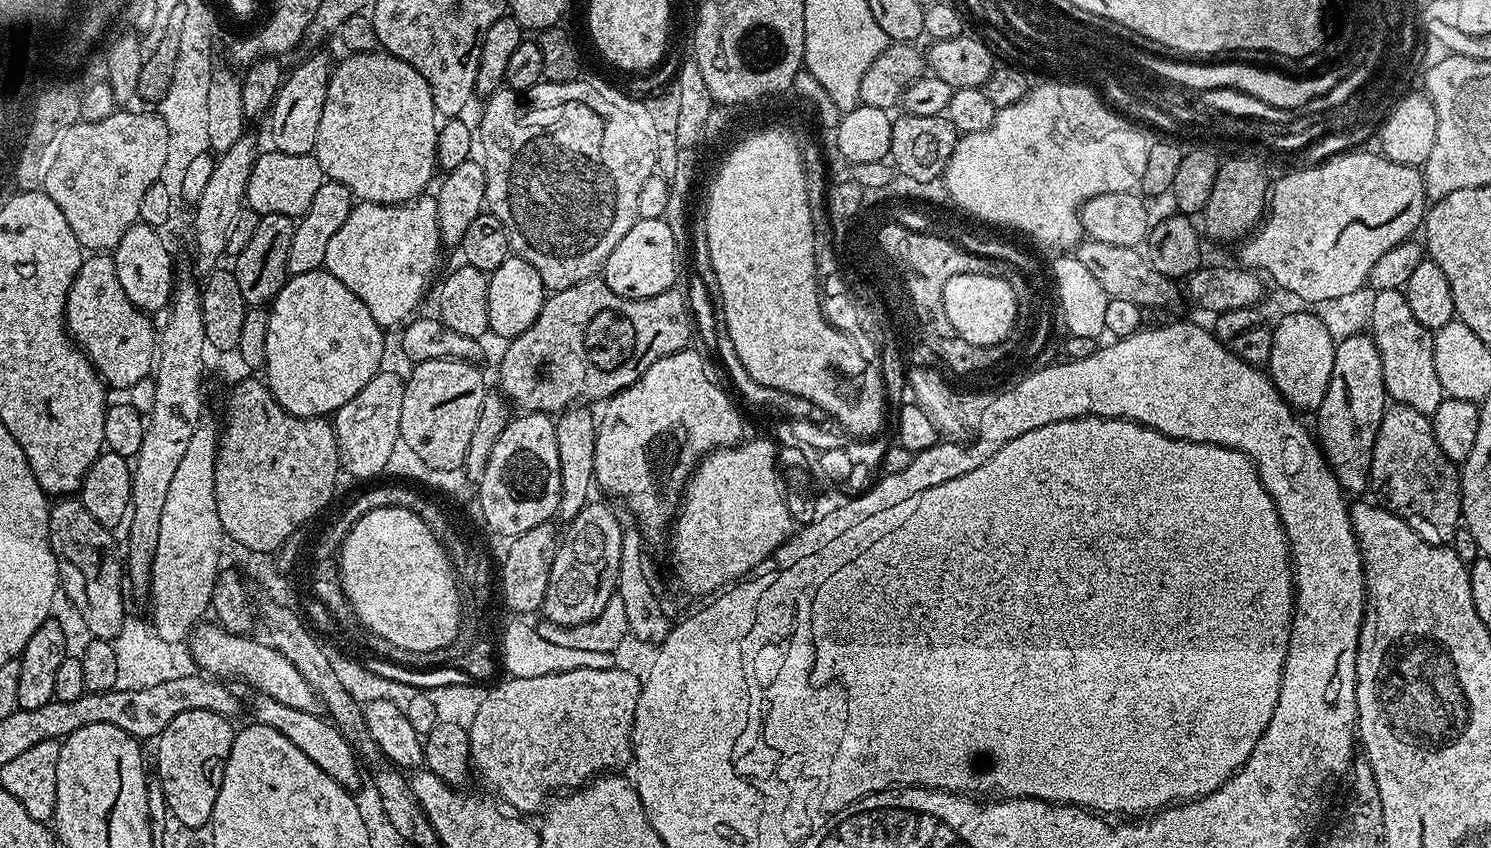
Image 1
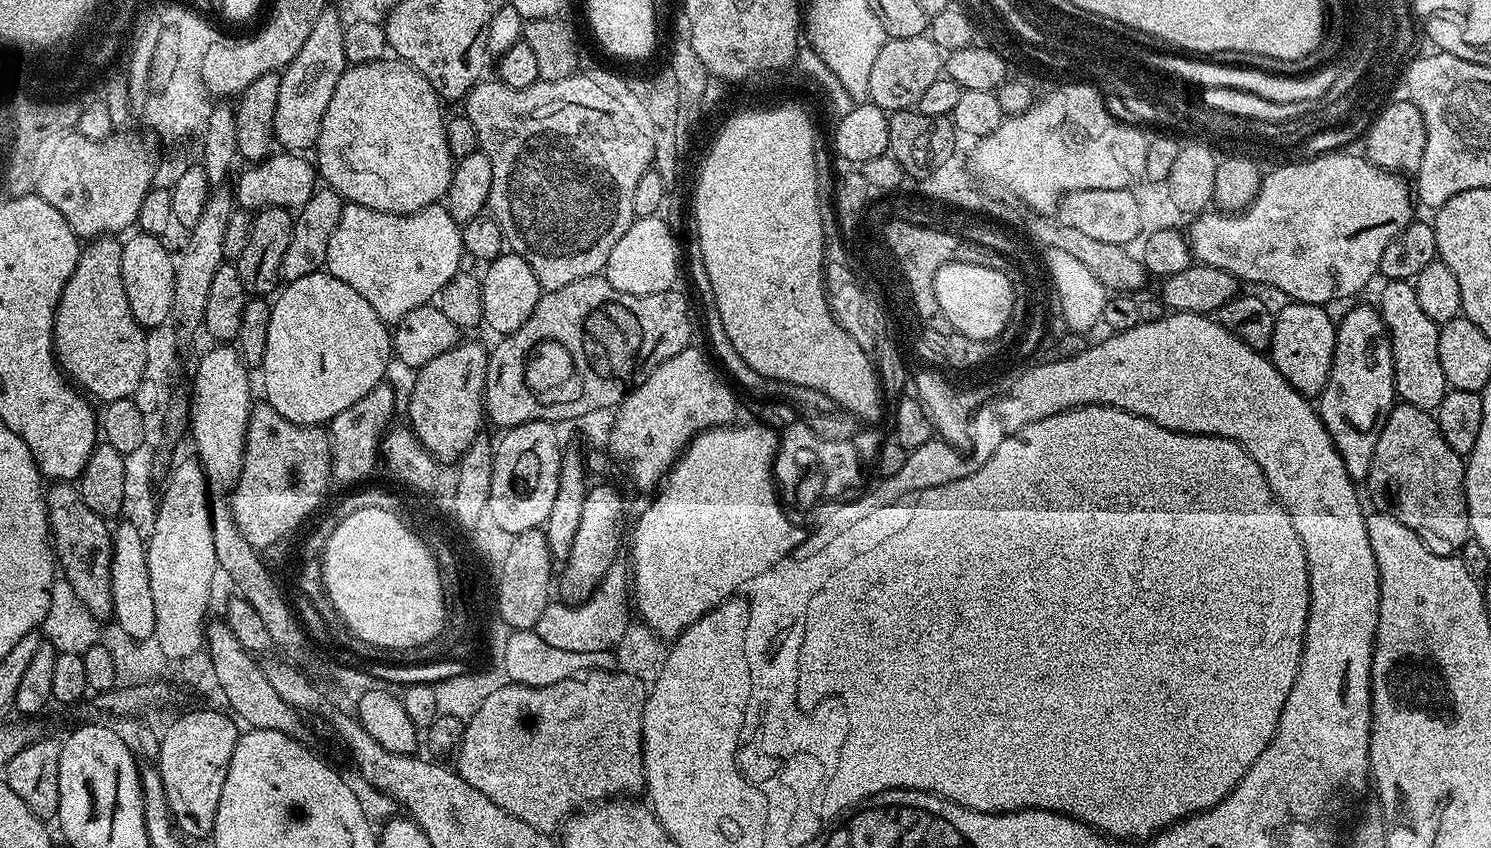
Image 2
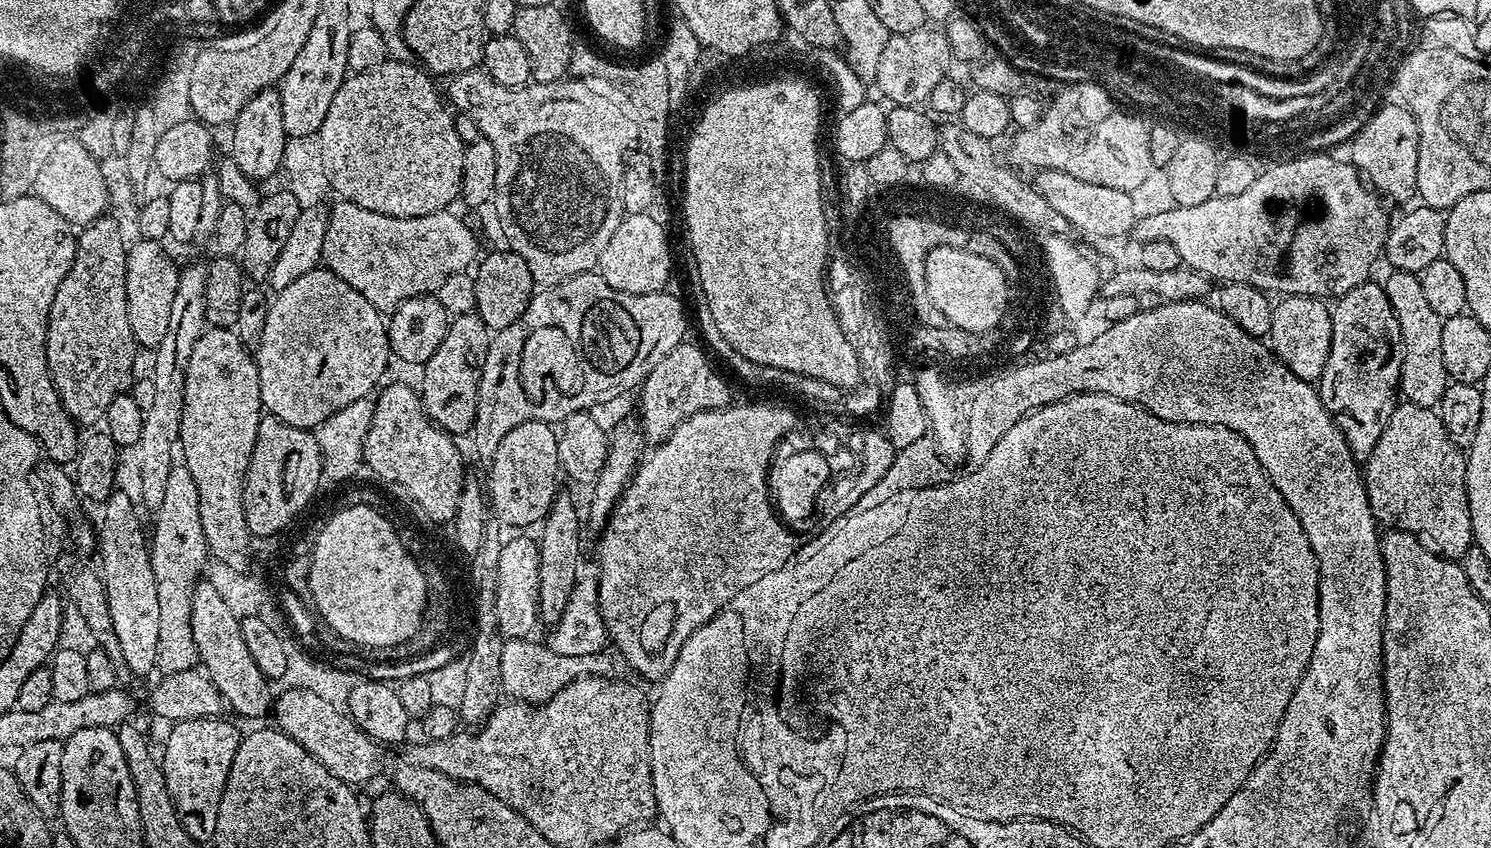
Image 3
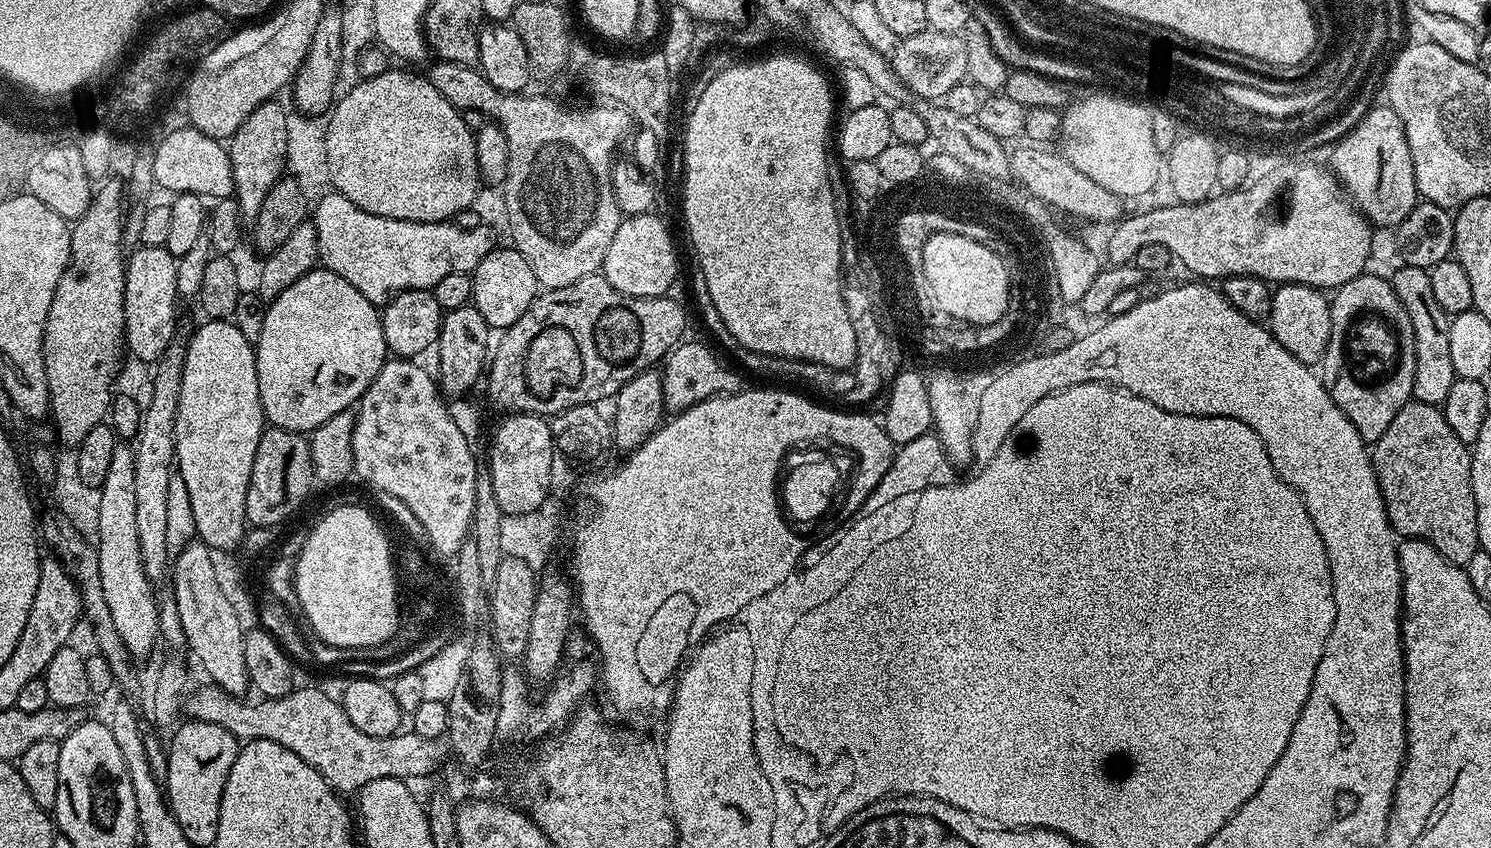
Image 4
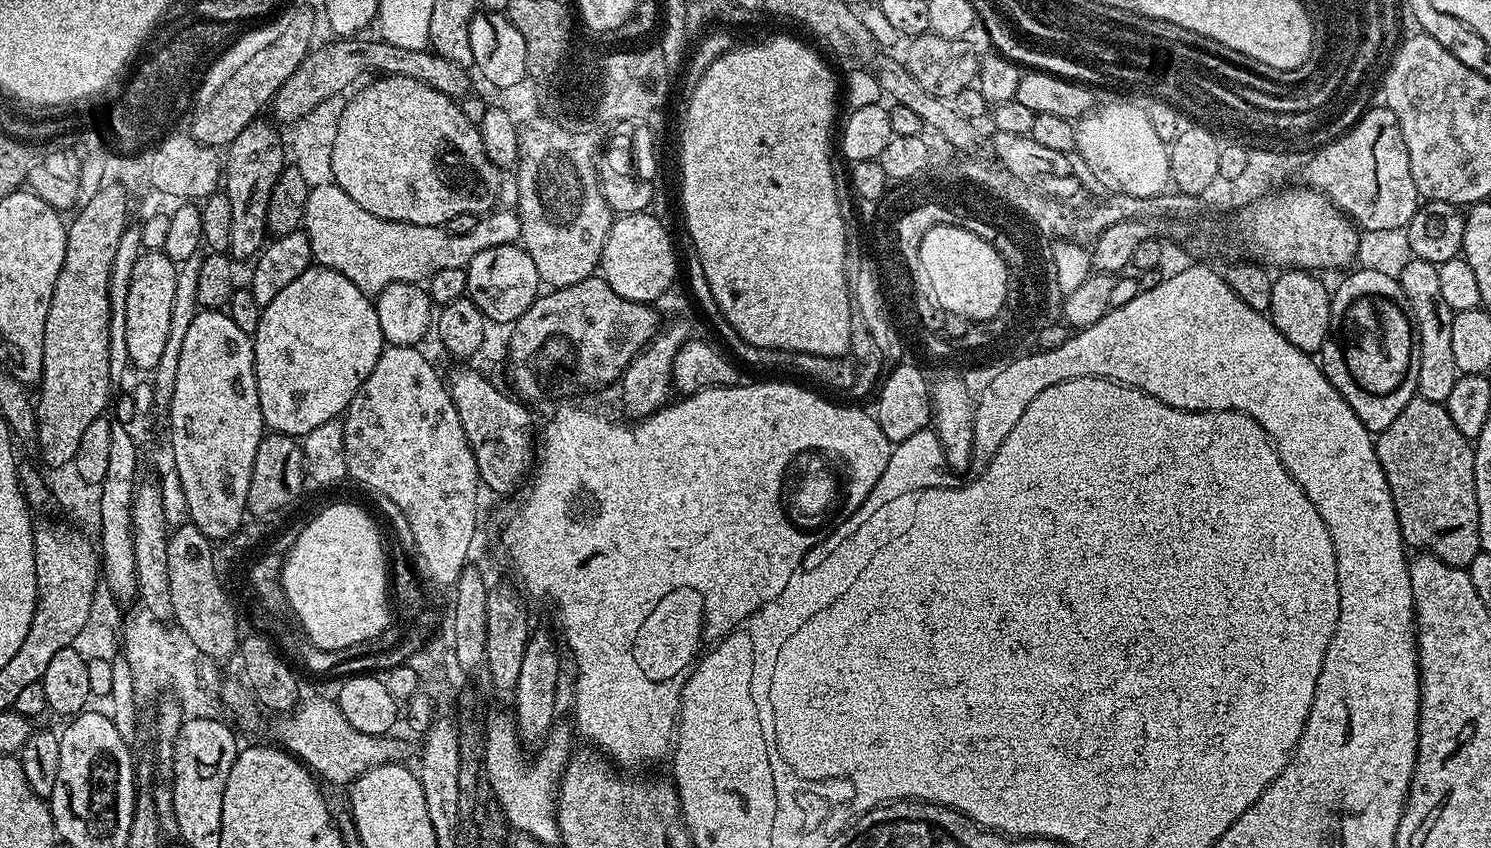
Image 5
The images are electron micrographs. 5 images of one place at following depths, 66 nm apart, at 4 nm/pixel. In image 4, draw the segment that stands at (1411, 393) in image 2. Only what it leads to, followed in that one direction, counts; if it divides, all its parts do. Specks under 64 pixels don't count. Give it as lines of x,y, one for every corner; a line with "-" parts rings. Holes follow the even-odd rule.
1404,264
1396,273
1391,273
1390,279
1392,289
1406,306
1406,314
1410,314
1410,322
1414,326
1416,365
1412,395
1423,404
1443,405
1446,394
1450,394
1450,386
1454,386
1458,379
1450,359
1450,317
1442,310
1442,306
1438,306
1438,298
1430,282
1429,269

